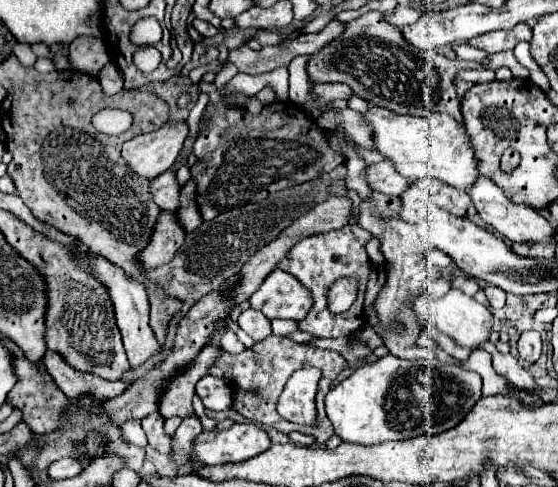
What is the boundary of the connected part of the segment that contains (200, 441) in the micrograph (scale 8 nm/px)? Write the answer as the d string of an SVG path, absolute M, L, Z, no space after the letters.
M254 422L234 424L220 432L200 432L192 442L190 462L226 464L244 462L272 446L268 432Z

